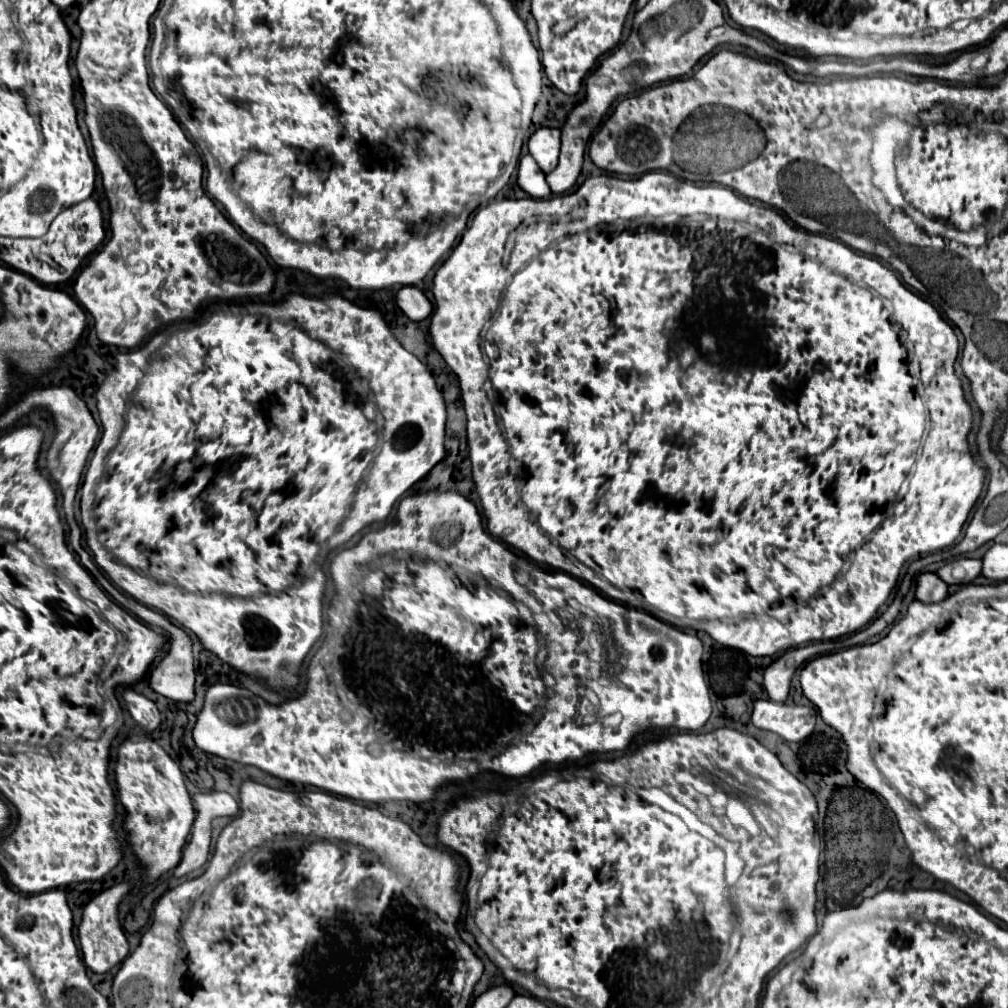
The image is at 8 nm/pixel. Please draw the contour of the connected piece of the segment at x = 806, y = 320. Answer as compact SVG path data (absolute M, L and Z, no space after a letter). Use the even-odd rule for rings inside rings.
M647 172L647 174L643 174L643 176L641 176L641 178L627 178L627 180L623 180L623 178L620 178L620 177L617 177L617 176L605 176L605 174L603 174L603 176L597 176L597 177L590 177L590 178L587 178L587 180L585 180L585 182L583 182L583 184L581 184L581 188L579 188L579 190L577 190L577 192L573 192L573 194L567 194L567 196L565 196L565 194L561 194L561 196L551 196L551 198L545 198L545 200L535 200L535 198L523 198L523 200L501 200L501 202L493 202L493 204L489 204L489 206L485 206L485 208L481 208L481 210L479 210L479 212L477 212L477 214L475 214L475 218L473 218L473 222L471 222L471 226L469 226L469 228L467 228L467 230L465 230L465 234L463 234L463 238L461 238L461 242L459 242L459 246L457 246L457 248L455 248L455 250L453 250L453 254L451 254L451 256L449 256L449 260L447 260L447 262L445 262L445 264L443 264L443 266L441 266L441 268L439 268L439 270L437 270L437 274L435 274L435 278L433 278L433 294L435 294L435 300L437 300L437 308L435 308L435 312L433 312L433 316L431 316L431 328L429 328L429 332L431 332L431 338L433 338L433 344L435 344L435 348L437 348L437 352L439 352L439 354L441 354L441 356L443 356L443 360L445 360L445 362L447 362L447 366L449 366L449 368L451 368L451 370L453 370L453 372L455 372L455 374L457 374L457 376L459 376L459 382L461 382L461 390L463 390L463 402L465 402L465 412L467 412L467 445L468 445L468 458L469 458L469 460L471 460L471 468L473 468L473 482L475 482L475 490L477 490L477 494L479 494L479 498L481 498L481 506L483 506L483 510L485 510L485 516L487 516L487 526L489 526L489 532L491 532L491 534L495 534L495 536L499 536L499 538L501 538L501 540L503 540L503 542L507 542L507 544L511 544L511 546L515 546L515 548L517 548L517 550L521 550L521 552L523 552L523 554L527 554L527 556L529 556L529 558L533 558L533 560L535 560L535 562L537 562L537 564L547 564L547 566L551 566L551 568L557 568L557 570L563 570L563 572L567 572L567 574L571 574L571 576L575 576L575 578L579 578L579 580L585 580L585 582L589 582L589 584L591 584L591 586L595 586L595 588L597 588L597 590L601 590L601 592L603 592L603 594L605 594L605 596L609 596L609 598L613 598L613 600L615 600L615 601L617 601L617 602L620 602L620 603L623 603L623 600L625 600L625 602L627 602L627 592L621 592L621 590L633 590L633 592L629 592L629 606L635 606L635 608L641 608L641 610L653 610L653 612L656 612L656 613L655 613L655 614L656 614L656 616L657 616L657 617L658 617L658 618L660 618L660 619L661 619L661 620L662 620L662 621L665 621L665 622L667 622L667 623L669 623L669 624L671 624L671 625L673 625L673 626L675 626L675 627L677 627L677 628L680 628L680 629L687 629L687 628L691 628L691 629L695 629L695 630L703 630L703 632L707 632L707 634L709 634L709 636L711 636L711 638L713 638L713 640L715 640L715 642L719 642L719 644L723 644L723 646L729 646L729 648L735 648L735 650L743 650L743 652L747 652L747 654L751 654L751 656L771 656L771 654L775 654L775 652L785 652L785 650L789 650L789 648L795 648L795 646L801 646L801 644L807 644L807 642L815 642L815 640L835 640L835 638L839 638L839 636L845 636L845 634L851 634L851 632L857 632L857 630L859 630L859 628L863 628L863 626L865 626L865 624L867 624L867 622L869 622L869 620L871 620L871 618L873 618L873 616L875 616L875 614L877 614L877 610L879 610L879 606L883 606L883 604L885 604L885 600L887 600L887 598L889 598L889 592L891 592L891 590L893 590L893 586L895 586L895 584L897 584L897 578L899 578L899 570L901 570L901 566L903 566L903 564L905 564L905 562L907 562L907 560L909 560L909 558L915 558L915 556L919 556L919 554L931 554L931 552L935 552L935 550L943 550L943 548L947 548L947 546L951 546L951 544L953 544L953 542L955 542L955 540L957 540L957 538L959 538L959 534L961 534L961 528L963 528L963 524L965 524L965 520L967 520L967 516L969 516L969 512L971 512L971 508L973 508L973 504L975 504L975 502L977 502L977 498L979 498L979 494L981 494L981 490L983 490L983 480L985 480L985 470L983 470L983 468L979 468L979 466L977 466L977 464L975 464L975 460L973 460L973 454L971 454L971 452L969 452L969 448L967 448L967 434L969 434L969 430L971 430L971 422L973 422L973 420L971 420L971 408L969 408L969 404L967 404L967 402L965 402L965 396L963 396L963 388L961 388L961 380L959 380L959 378L957 378L957 376L955 376L955 370L953 370L953 364L955 364L955 360L957 360L957 348L959 348L959 342L957 342L957 338L955 338L955 334L953 334L953 330L951 330L951 326L949 326L949 324L947 324L947 322L945 322L945 320L943 320L943 318L941 318L941 314L939 314L939 312L937 312L937 310L935 310L935 308L933 308L933 306L931 306L931 304L929 304L929 302L925 302L925 300L921 300L921 298L919 298L919 296L917 296L917 294L913 294L913 292L911 292L911 290L907 290L907 288L905 288L905 286L903 286L903 284L901 284L901 280L897 280L897 276L895 276L895 272L894 272L894 271L893 271L893 270L890 270L890 269L889 269L889 268L888 268L888 267L887 267L887 266L886 266L886 265L884 265L884 264L881 264L881 262L879 262L879 260L877 260L877 259L876 259L876 258L872 258L872 257L869 257L869 256L868 256L868 255L866 255L866 256L865 256L865 255L864 255L864 254L859 254L859 252L855 252L855 251L854 251L854 250L851 250L851 248L849 248L849 246L845 246L845 244L843 244L843 243L841 243L841 242L839 242L839 241L838 241L838 240L833 240L833 239L829 239L829 238L826 238L826 237L824 237L824 236L821 236L821 235L820 235L820 234L817 234L817 233L810 233L810 232L807 232L807 231L804 231L804 230L803 230L803 229L801 229L801 228L799 228L799 227L796 227L796 226L794 226L794 225L793 225L793 224L791 224L791 223L790 223L790 222L789 222L789 221L787 221L787 220L785 220L785 218L784 218L784 217L783 217L783 216L779 216L779 212L777 212L777 210L774 210L774 209L773 209L773 208L769 208L769 207L766 207L766 206L760 206L760 205L758 205L758 204L756 204L756 203L755 203L755 202L753 202L753 201L750 201L750 200L748 200L748 199L746 199L746 198L744 198L744 197L742 197L742 196L740 196L740 195L739 195L739 194L738 194L738 193L736 193L736 192L735 192L735 191L734 191L734 190L732 190L732 189L730 189L730 188L723 188L723 186L722 186L722 185L720 185L720 184L717 184L717 183L714 183L714 182L710 182L710 183L704 183L704 184L695 184L695 183L693 183L693 182L691 182L691 181L687 181L687 182L685 182L685 180L679 180L679 178L675 178L675 176L674 176L674 175L673 175L673 174L665 174L665 172ZM519 224L525 224L525 226L527 226L527 230L537 230L537 252L529 252L529 254L533 254L533 258L531 258L531 260L529 260L529 262L527 262L527 264L525 264L525 266L523 266L523 268L521 268L521 270L519 270L519 272L517 272L517 274L513 274L513 276L509 276L509 272L507 272L507 268L505 268L505 266L503 266L503 252L505 252L505 242L507 242L507 236L509 236L509 232L511 232L511 230L515 230L515 228L517 228L517 226L519 226ZM489 320L491 320L491 326L489 326L489 330L487 330L487 336L485 336L485 339L484 339L484 341L483 341L483 348L484 348L484 351L485 351L485 353L486 353L486 355L487 355L487 356L488 356L488 359L489 359L489 364L488 364L488 365L489 365L489 380L491 380L491 382L493 382L493 388L495 388L495 392L497 392L497 404L499 404L499 406L505 406L505 408L497 408L497 414L499 414L499 416L497 416L497 414L495 414L495 410L493 410L493 402L491 402L491 400L489 400L489 396L487 396L487 392L485 392L485 388L483 388L483 384L485 384L485 380L487 380L487 376L485 376L485 372L483 372L483 354L481 354L481 346L479 346L479 336L481 336L481 328L483 328L483 326L485 326L485 324L487 324L487 322L489 322ZM904 482L906 482L906 483L908 483L908 484L909 484L909 490L907 490L907 494L905 494L905 496L903 496L903 498L901 498L901 502L899 502L899 504L897 504L897 492L899 492L899 488L901 488L901 484L903 484L903 483L904 483ZM577 560L581 560L581 562L583 562L583 564L587 564L587 566L589 566L589 568L593 568L593 570L595 570L595 574L581 574L581 572L577 572L577 570L573 570L573 568L571 568L571 566L575 566L575 564L577 564Z

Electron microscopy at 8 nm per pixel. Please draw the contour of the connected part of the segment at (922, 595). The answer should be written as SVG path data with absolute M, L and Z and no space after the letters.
M933 572L919 574L917 594L915 594L917 600L921 600L923 604L935 604L945 600L945 596L947 596L947 584L941 578L937 578L937 574Z

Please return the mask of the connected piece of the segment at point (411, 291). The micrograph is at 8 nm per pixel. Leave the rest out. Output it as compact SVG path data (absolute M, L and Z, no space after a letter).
M403 286L397 292L397 304L405 312L405 316L409 316L415 322L425 320L433 310L433 306L431 306L429 298L425 296L425 292L417 286Z

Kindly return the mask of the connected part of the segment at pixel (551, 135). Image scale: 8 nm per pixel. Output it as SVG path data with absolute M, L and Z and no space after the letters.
M539 128L529 138L529 154L535 158L539 168L549 174L559 160L559 148L561 148L561 132L557 128Z

